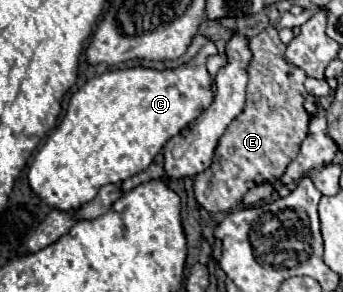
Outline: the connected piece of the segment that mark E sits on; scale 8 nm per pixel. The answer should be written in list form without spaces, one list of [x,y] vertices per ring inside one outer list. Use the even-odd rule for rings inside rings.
[[[263,29],[259,35],[249,39],[249,49],[253,53],[253,61],[247,69],[247,105],[219,139],[211,167],[193,179],[197,203],[211,213],[233,211],[241,205],[241,197],[253,185],[283,175],[287,165],[297,157],[307,135],[309,113],[303,107],[307,99],[307,91],[303,87],[307,75],[283,59],[285,45],[281,43],[277,29]]]

